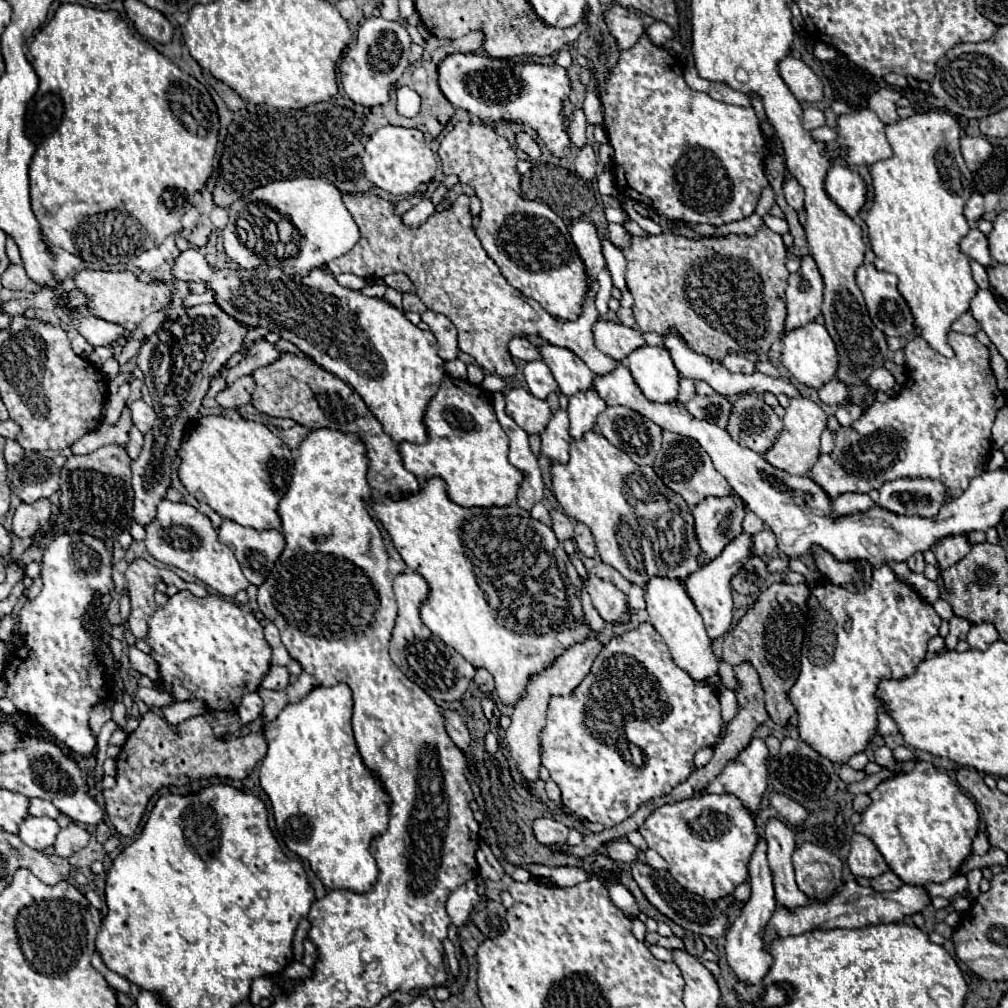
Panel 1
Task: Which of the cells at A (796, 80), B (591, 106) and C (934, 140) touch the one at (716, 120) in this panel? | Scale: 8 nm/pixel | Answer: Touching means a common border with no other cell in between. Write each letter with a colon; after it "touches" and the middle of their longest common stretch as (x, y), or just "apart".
A: apart
B: touches (602, 107)
C: apart

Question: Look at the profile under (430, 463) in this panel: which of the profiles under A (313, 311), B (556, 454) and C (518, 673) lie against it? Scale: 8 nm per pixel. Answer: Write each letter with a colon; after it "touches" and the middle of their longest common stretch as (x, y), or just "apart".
A: touches (424, 420)
B: apart
C: touches (461, 505)

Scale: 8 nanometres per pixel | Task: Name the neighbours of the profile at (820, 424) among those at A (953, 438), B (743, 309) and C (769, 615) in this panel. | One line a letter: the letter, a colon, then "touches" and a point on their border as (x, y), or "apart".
A: touches (814, 464)
B: apart
C: apart

